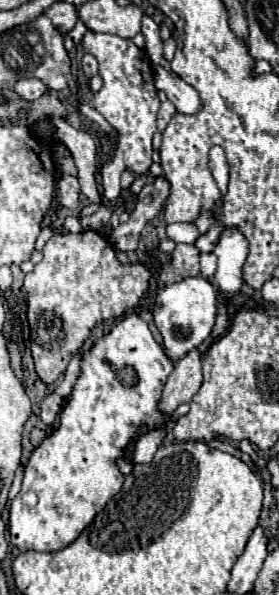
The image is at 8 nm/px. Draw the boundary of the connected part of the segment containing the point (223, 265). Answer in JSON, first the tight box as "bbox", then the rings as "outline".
{"bbox":[213,229,247,297],"outline":[[[225,229],[219,237],[219,243],[215,245],[213,253],[217,255],[217,271],[215,271],[215,283],[219,285],[219,291],[229,297],[237,293],[243,285],[243,263],[247,257],[247,239],[235,231],[235,229]]]}

